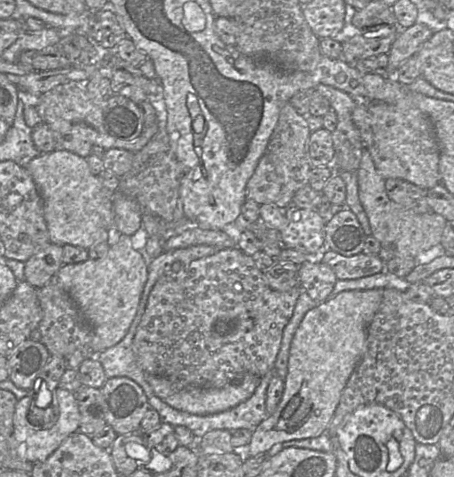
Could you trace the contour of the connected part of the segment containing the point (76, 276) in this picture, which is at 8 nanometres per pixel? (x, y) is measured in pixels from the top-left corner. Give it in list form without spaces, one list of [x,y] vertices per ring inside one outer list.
[[[119,234],[115,243],[110,245],[107,254],[100,259],[87,259],[76,264],[62,265],[49,281],[60,286],[73,300],[85,321],[93,330],[91,343],[94,354],[90,359],[115,346],[127,334],[138,310],[141,295],[148,277],[148,262],[143,252],[133,249],[130,236]]]

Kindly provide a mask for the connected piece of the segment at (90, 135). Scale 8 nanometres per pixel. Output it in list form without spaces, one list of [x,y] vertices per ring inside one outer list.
[[[85,83],[60,84],[35,99],[34,106],[42,122],[47,124],[54,133],[57,150],[66,150],[83,158],[90,156],[94,146],[100,146],[105,151],[114,148],[135,153],[141,150],[158,131],[156,121],[155,125],[144,128],[142,134],[132,141],[112,137],[104,127],[107,100],[90,98],[85,89]]]

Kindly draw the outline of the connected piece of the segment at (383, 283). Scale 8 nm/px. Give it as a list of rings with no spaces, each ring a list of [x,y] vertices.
[[[381,272],[359,279],[338,280],[329,298],[333,298],[337,294],[347,290],[395,288],[404,293],[410,285],[405,278],[399,278],[391,273]]]

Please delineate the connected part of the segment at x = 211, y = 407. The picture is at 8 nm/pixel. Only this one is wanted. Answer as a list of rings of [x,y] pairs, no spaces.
[[[145,375],[154,394],[174,409],[194,415],[211,415],[232,409],[249,399],[261,378],[246,375],[240,381],[220,389],[177,388],[169,380]]]

